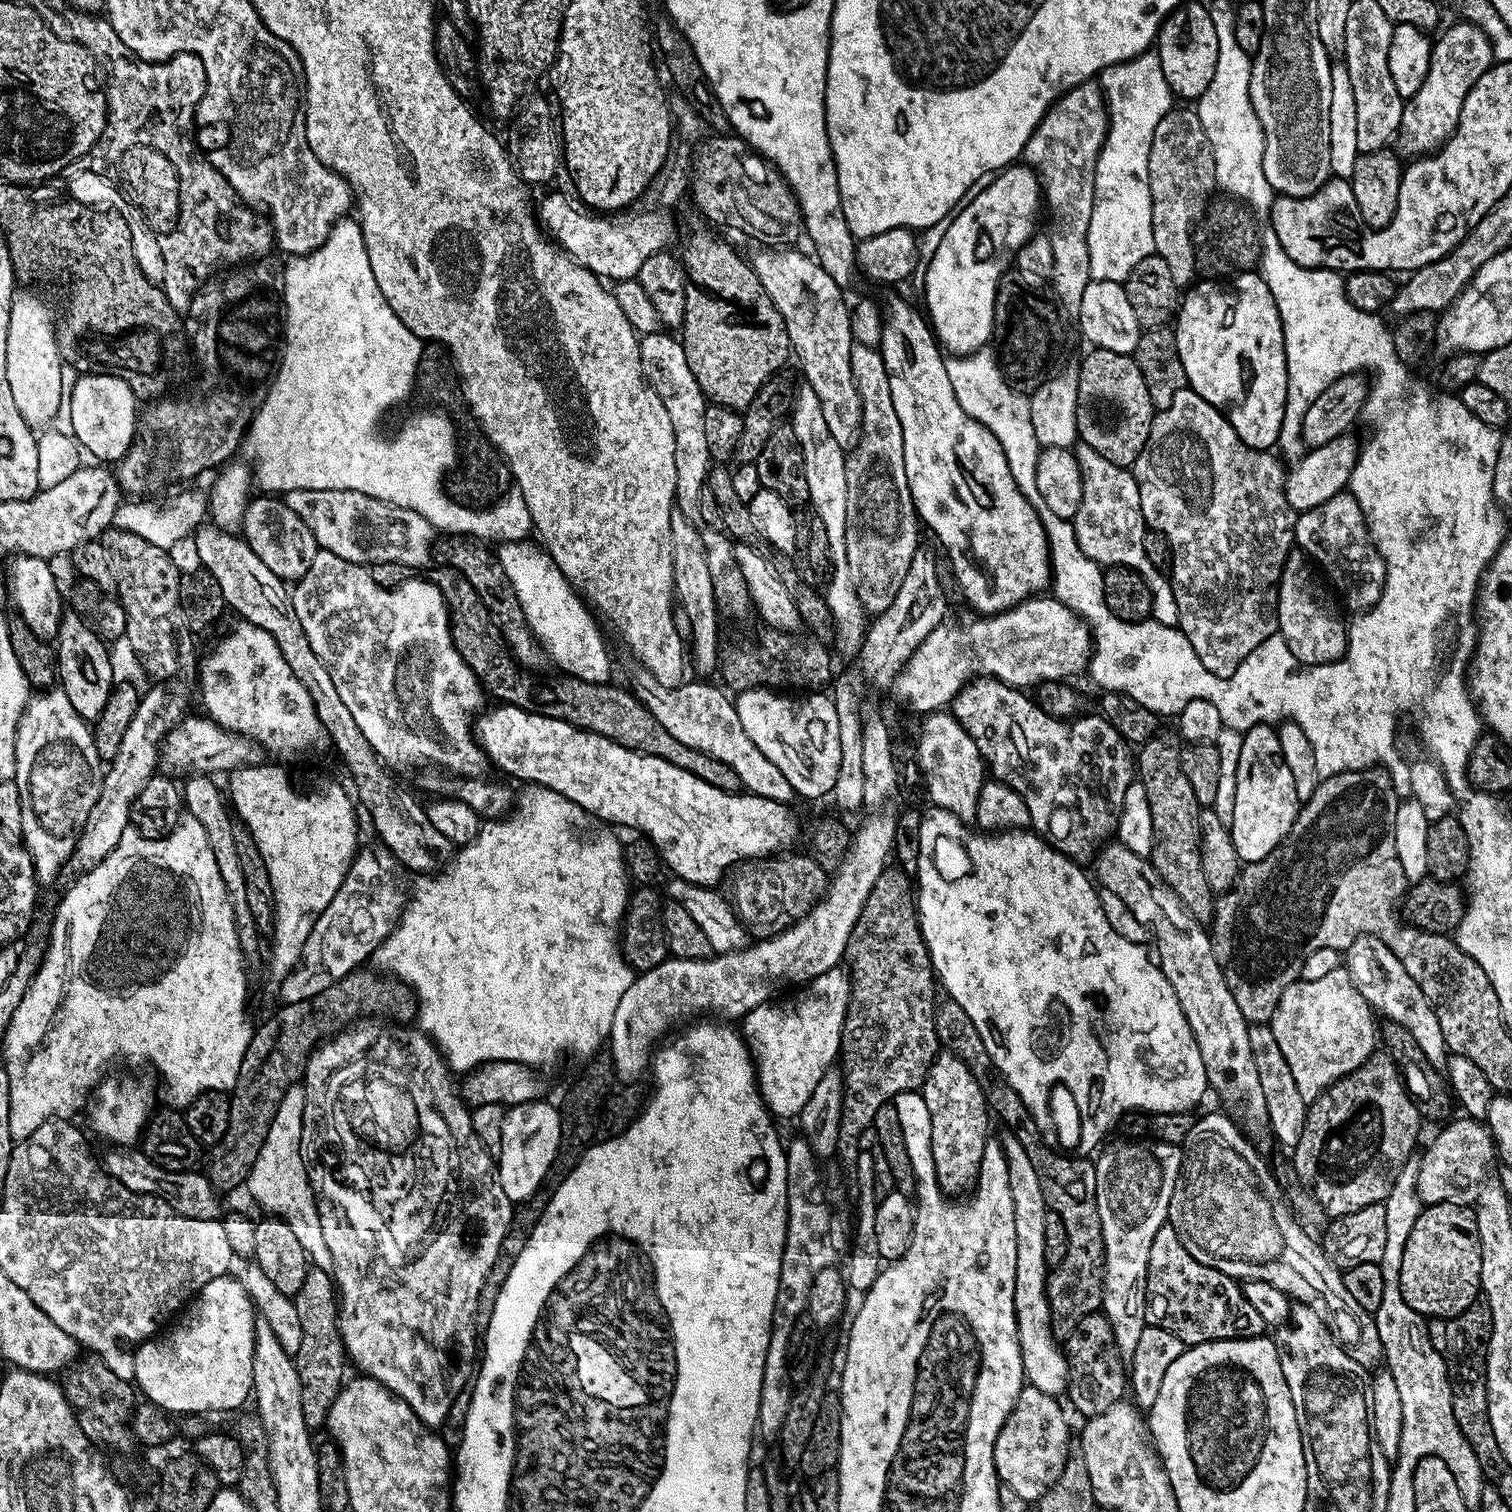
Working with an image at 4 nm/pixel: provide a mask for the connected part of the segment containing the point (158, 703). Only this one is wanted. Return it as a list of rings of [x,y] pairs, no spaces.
[[[172,682],[167,686],[152,686],[147,693],[141,695],[138,710],[134,710],[134,719],[122,738],[122,747],[107,765],[102,794],[98,794],[98,802],[94,802],[94,810],[90,810],[90,818],[80,835],[78,846],[68,859],[66,868],[67,871],[72,871],[72,874],[88,872],[101,864],[105,856],[116,849],[118,842],[122,842],[129,831],[132,804],[138,798],[142,786],[146,786],[151,776],[157,775],[158,765],[161,763],[160,746],[164,743],[168,731],[179,720],[184,719],[189,711],[188,692],[176,683],[180,682]]]

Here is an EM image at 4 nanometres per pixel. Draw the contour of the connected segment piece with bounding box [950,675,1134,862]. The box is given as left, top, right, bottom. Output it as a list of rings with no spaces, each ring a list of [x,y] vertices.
[[[977,675],[953,698],[950,711],[966,734],[974,738],[991,775],[1022,794],[1030,810],[1031,827],[1073,862],[1091,861],[1116,831],[1126,788],[1134,780],[1133,749],[1128,749],[1129,741],[1110,726],[1105,716],[1093,714],[1084,720],[1084,752],[1080,752],[1079,730],[1071,728],[1067,719],[1051,716],[1026,695],[1000,680]]]

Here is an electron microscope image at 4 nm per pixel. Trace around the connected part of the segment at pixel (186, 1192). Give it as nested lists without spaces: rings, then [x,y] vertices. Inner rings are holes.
[[[116,1146],[111,1149],[103,1167],[108,1175],[120,1180],[131,1192],[150,1192],[157,1196],[163,1196],[172,1209],[186,1218],[198,1218],[199,1220],[220,1220],[220,1200],[217,1189],[212,1187],[207,1175],[200,1170],[169,1170],[161,1166],[153,1157],[145,1156],[140,1150],[125,1150]]]

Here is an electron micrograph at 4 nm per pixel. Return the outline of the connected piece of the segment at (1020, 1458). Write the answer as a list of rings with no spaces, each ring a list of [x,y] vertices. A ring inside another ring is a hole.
[[[1024,1387],[1018,1394],[1014,1410],[996,1435],[994,1466],[997,1477],[1001,1484],[1011,1486],[1024,1501],[1040,1501],[1070,1459],[1068,1420],[1060,1409],[1060,1403],[1057,1397],[1042,1394],[1042,1390]]]

